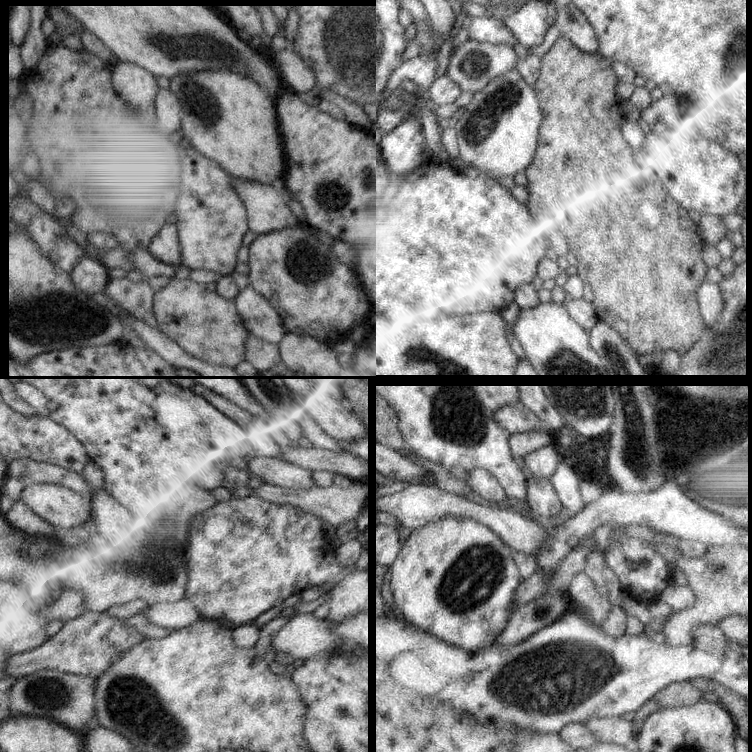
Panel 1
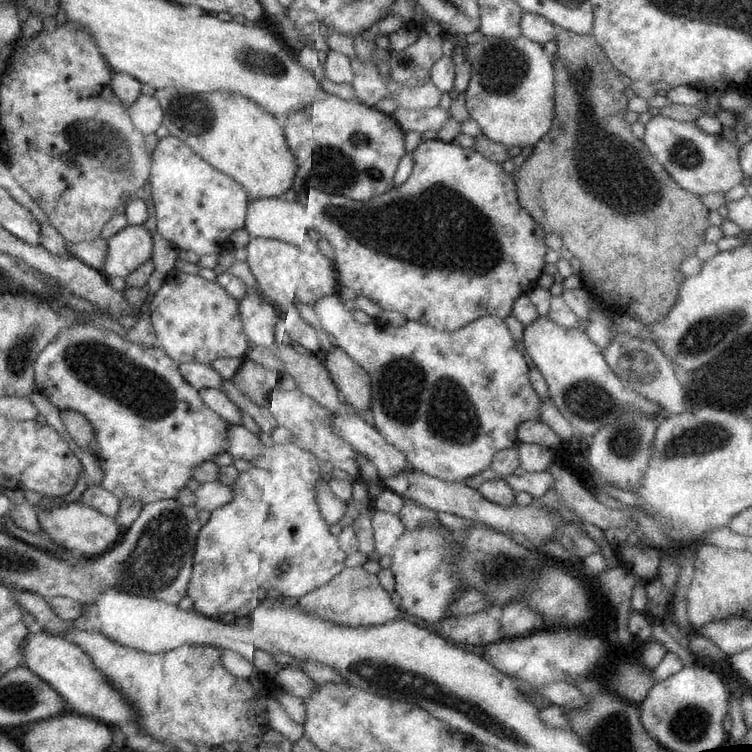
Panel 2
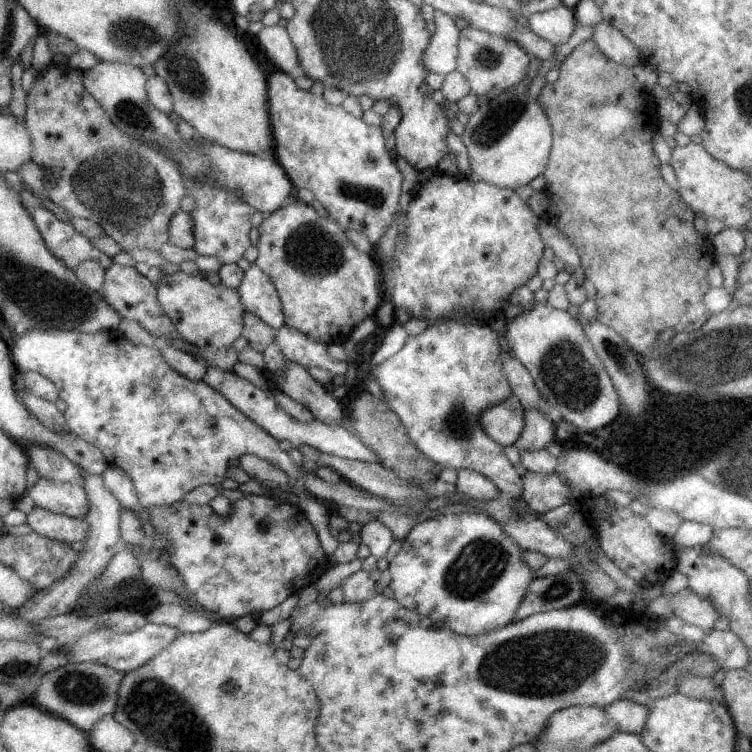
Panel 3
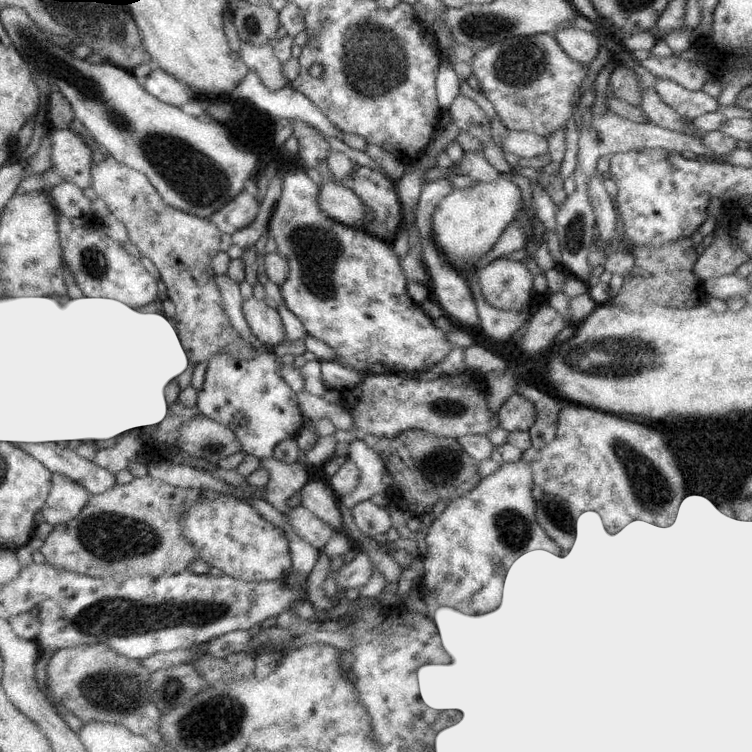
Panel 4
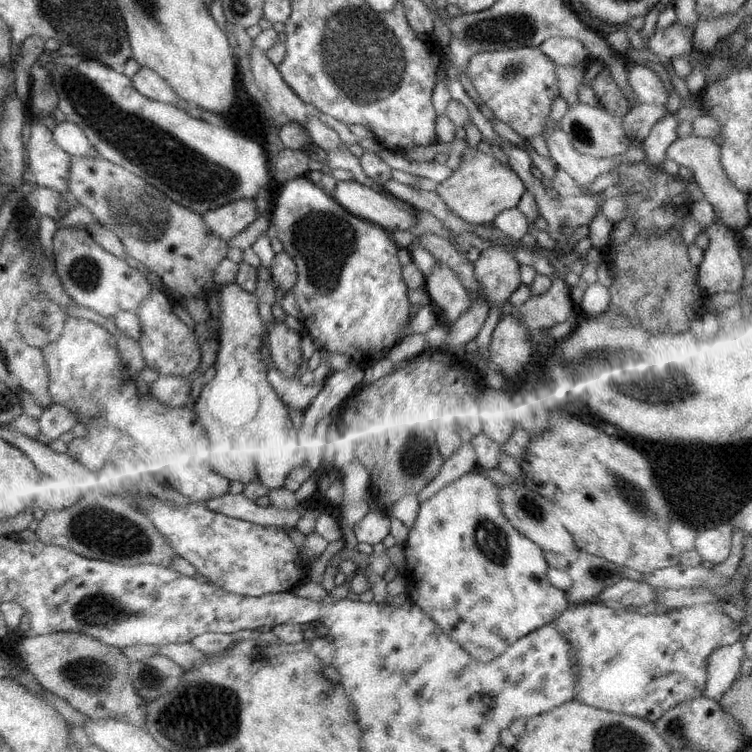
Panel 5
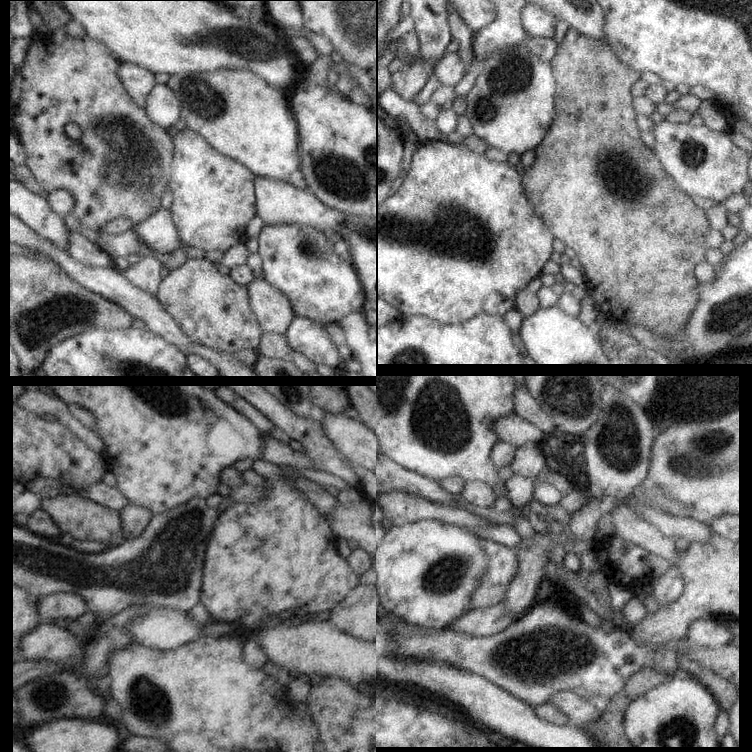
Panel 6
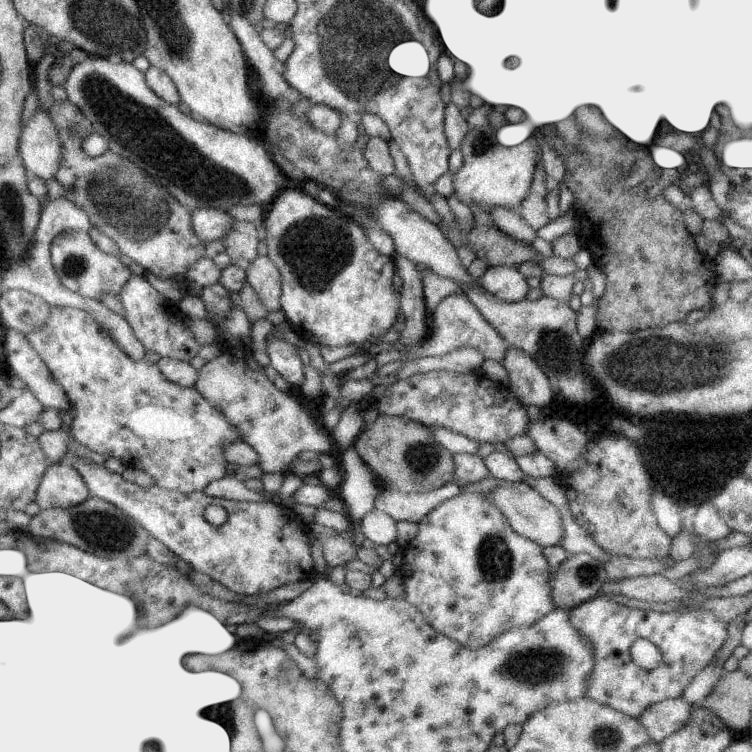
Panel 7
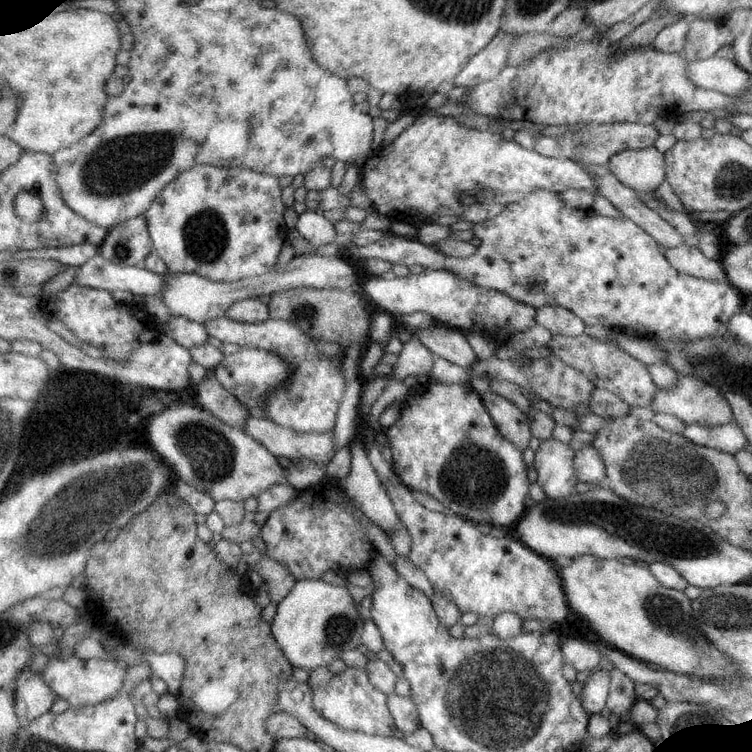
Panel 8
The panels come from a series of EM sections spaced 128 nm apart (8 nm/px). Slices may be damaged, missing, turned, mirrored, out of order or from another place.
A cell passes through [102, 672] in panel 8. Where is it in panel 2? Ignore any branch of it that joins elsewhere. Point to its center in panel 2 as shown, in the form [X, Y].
[703, 164]

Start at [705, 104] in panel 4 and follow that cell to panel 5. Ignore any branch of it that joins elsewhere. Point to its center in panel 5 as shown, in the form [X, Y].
[645, 83]

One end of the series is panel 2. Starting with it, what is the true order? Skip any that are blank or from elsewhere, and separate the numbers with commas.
2, 6, 1, 3, 8, 7, 5, 4

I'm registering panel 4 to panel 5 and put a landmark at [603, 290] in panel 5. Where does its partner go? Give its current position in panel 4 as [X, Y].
[610, 284]

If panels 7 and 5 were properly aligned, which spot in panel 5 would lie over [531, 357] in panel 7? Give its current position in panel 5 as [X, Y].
[513, 346]

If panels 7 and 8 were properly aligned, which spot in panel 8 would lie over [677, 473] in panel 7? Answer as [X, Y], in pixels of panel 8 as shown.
[70, 389]

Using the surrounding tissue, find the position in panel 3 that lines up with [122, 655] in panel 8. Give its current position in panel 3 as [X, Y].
[698, 209]

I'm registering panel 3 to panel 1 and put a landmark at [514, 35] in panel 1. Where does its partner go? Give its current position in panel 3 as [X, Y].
[527, 34]

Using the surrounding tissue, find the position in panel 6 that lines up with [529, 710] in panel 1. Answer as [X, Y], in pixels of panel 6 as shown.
[511, 687]

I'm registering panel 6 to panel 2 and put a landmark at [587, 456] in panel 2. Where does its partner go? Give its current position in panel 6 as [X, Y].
[574, 461]

